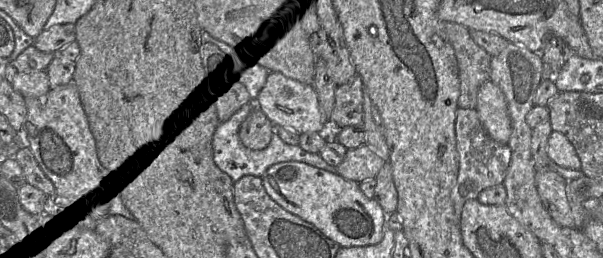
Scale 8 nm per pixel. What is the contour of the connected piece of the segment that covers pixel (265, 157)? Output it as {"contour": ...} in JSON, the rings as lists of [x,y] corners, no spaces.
{"contour":[[[256,102],[243,104],[227,121],[222,121],[213,136],[213,158],[216,166],[226,173],[233,182],[238,181],[245,175],[262,177],[265,171],[272,165],[280,162],[299,161],[311,166],[336,173],[336,167],[326,163],[319,153],[310,153],[303,150],[299,145],[290,145],[282,141],[275,130],[267,147],[261,150],[252,150],[244,146],[239,138],[239,128],[250,111],[256,106]]]}

